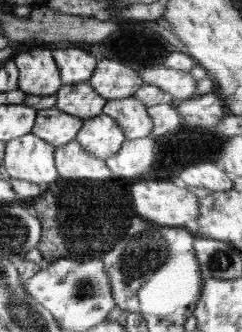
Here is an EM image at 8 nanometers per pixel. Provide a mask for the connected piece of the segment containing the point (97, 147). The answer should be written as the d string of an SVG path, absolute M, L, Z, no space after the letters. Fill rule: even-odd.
M102 113L84 119L75 139L84 150L105 161L120 150L126 138L120 125L112 117Z

